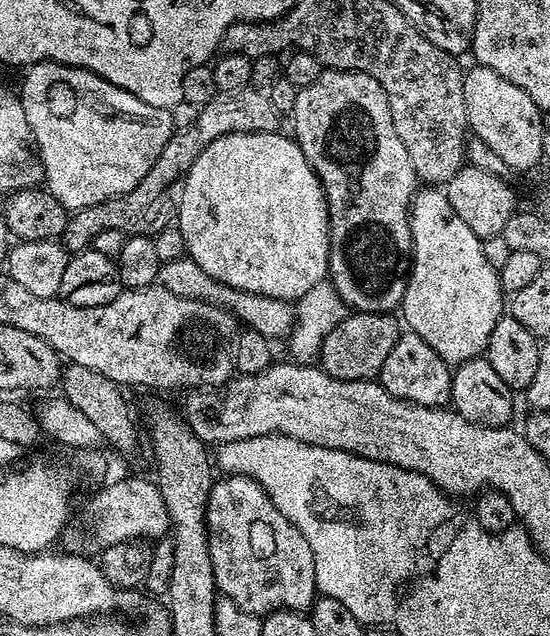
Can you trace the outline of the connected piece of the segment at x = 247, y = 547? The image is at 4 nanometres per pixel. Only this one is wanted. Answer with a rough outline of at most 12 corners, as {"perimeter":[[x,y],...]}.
{"perimeter":[[250,476],[210,485],[220,592],[259,618],[316,599],[308,538]]}

